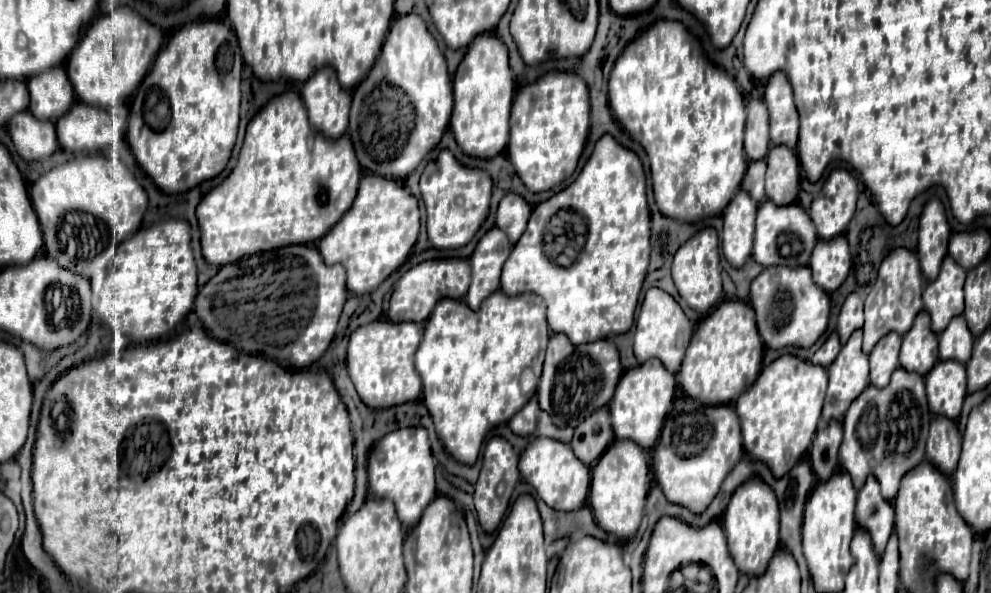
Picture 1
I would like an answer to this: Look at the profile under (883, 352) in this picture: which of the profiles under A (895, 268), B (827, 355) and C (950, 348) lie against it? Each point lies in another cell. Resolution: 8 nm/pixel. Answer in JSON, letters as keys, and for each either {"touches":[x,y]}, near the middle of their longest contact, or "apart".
{"A":{"touches":[883,337]},"B":"apart","C":"apart"}

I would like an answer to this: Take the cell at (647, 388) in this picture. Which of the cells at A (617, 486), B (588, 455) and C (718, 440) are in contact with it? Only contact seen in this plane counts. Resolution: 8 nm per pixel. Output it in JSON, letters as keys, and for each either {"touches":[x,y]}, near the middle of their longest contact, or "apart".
{"A":{"touches":[634,442]},"B":{"touches":[611,422]},"C":{"touches":[663,422]}}

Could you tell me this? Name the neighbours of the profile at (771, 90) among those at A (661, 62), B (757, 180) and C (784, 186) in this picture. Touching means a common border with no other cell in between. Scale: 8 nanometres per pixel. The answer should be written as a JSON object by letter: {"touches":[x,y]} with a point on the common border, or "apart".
{"A":"apart","B":"apart","C":{"touches":[783,145]}}

